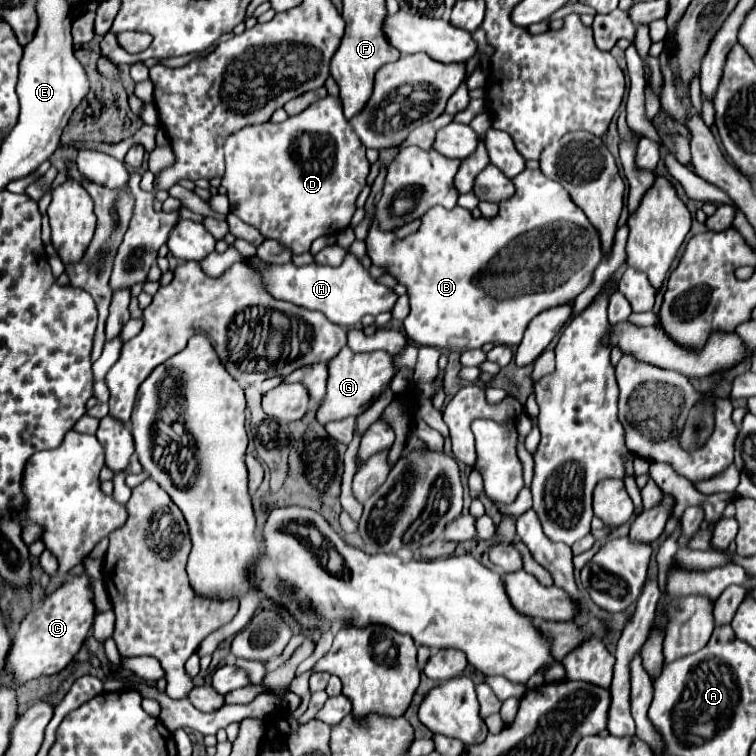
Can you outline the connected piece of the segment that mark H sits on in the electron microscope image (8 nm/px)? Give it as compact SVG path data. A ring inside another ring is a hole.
M352 252L346 254L340 266L320 266L312 262L312 264L298 268L292 262L282 264L282 266L274 264L274 266L268 266L266 272L262 272L262 278L266 282L268 292L274 298L304 306L308 310L318 310L330 322L342 328L358 324L366 314L378 316L382 312L390 312L398 300L396 292L380 284L376 278L372 278L370 272L362 266L360 258L354 256Z

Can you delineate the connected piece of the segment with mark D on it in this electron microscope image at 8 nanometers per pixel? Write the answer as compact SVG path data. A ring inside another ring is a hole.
M326 96L314 102L304 112L290 116L282 124L266 122L256 126L244 126L240 132L230 134L224 146L226 172L222 176L222 186L228 190L230 212L242 222L254 226L264 234L264 238L274 238L282 246L288 246L294 254L304 254L310 250L312 240L326 234L336 234L348 228L354 212L356 200L370 172L370 162L366 160L366 146L356 138L356 132L342 114L342 104L338 98Z

